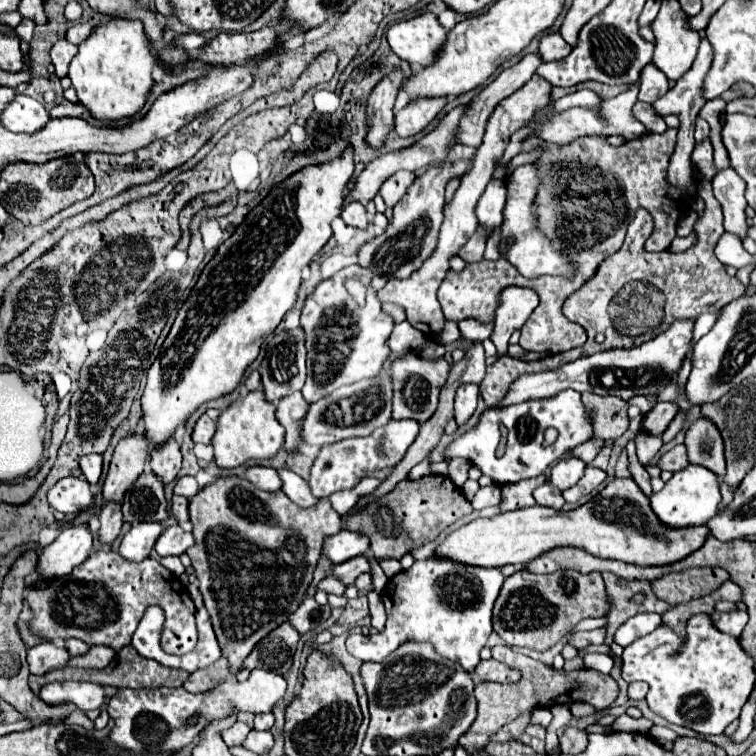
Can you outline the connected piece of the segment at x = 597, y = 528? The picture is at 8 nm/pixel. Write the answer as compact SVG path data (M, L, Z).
M613 478L603 488L603 506L601 494L597 494L593 500L573 512L531 506L523 510L503 512L493 518L477 518L451 532L435 548L433 556L455 560L459 564L501 568L507 564L527 564L529 560L557 546L577 546L599 558L611 558L639 566L667 566L699 550L707 536L707 526L679 530L665 528L653 514L649 498L631 478Z

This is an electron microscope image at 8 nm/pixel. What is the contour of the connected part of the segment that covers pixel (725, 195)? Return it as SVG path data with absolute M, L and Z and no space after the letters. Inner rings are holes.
M731 168L719 172L713 180L713 196L719 200L719 204L723 206L723 214L725 214L725 232L739 236L741 240L747 236L747 218L745 218L745 208L747 208L747 200L745 200L745 184L739 178L739 174Z

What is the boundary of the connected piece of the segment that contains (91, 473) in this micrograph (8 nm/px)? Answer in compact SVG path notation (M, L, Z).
M87 454L81 458L81 472L85 474L89 484L97 484L103 468L103 456L101 454Z

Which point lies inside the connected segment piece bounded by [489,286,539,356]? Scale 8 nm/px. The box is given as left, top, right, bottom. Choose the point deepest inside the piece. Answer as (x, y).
(516, 304)

